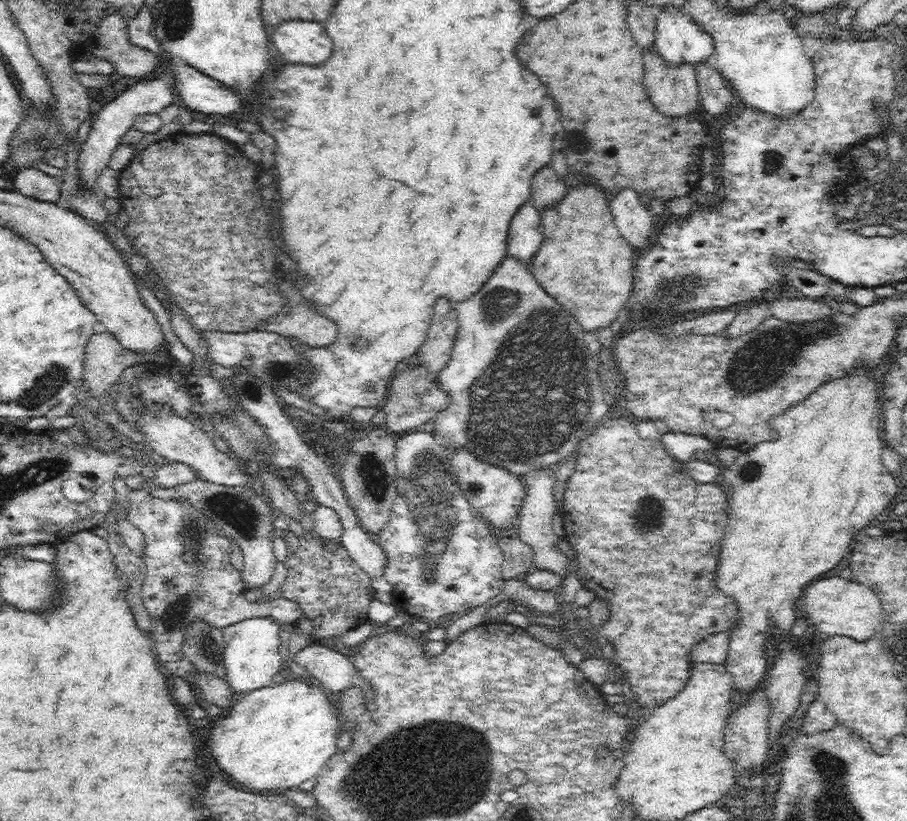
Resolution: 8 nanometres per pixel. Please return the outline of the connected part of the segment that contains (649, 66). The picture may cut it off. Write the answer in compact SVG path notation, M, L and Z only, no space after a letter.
M654 47L644 52L644 84L656 110L660 110L664 116L680 118L680 116L694 115L694 112L700 108L701 100L695 65L667 66L662 57L655 52Z

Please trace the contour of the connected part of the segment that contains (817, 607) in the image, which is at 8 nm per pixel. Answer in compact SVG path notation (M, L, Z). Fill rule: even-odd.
M826 578L826 580L818 580L812 586L804 589L804 600L806 600L806 610L808 616L812 618L812 622L826 632L828 636L832 634L842 634L842 636L850 636L858 642L868 640L874 634L874 628L880 622L880 600L874 592L870 592L868 588L848 582L844 578Z

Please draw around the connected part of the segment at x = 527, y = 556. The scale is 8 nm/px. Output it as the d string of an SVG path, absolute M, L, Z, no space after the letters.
M504 537L497 539L502 551L502 577L504 580L514 577L524 577L533 569L533 550L520 538Z

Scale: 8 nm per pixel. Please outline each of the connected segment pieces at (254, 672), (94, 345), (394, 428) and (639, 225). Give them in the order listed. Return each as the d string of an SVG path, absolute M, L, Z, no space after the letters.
M254 616L254 618L236 622L223 629L225 680L234 693L248 693L264 688L264 686L273 684L274 676L284 672L286 666L278 653L281 640L275 621L271 616Z
M99 330L90 337L90 342L86 346L86 356L84 356L83 378L85 387L88 389L90 397L94 401L104 399L112 384L122 379L122 371L128 366L146 362L146 353L136 352L124 348L116 337L108 330Z
M420 364L409 365L405 371L397 376L392 376L392 380L388 384L388 394L379 408L385 413L384 426L389 433L400 436L414 431L415 428L429 420L433 421L436 415L448 406L449 402L449 394L440 388L435 376L427 372L427 366Z
M625 189L609 197L609 207L620 235L638 249L650 245L652 213L640 202L640 196L632 189Z

